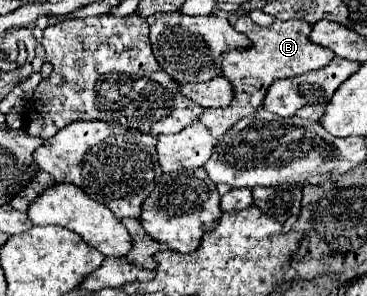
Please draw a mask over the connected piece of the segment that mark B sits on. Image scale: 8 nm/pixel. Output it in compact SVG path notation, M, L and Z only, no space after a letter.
M240 16L238 30L254 40L254 48L226 52L226 56L222 56L222 74L234 86L234 104L230 108L220 108L220 110L206 108L206 112L200 116L200 122L206 124L212 136L218 138L222 138L222 134L228 132L234 122L238 122L242 116L250 116L264 102L266 90L274 80L308 74L312 70L324 68L334 58L334 54L328 48L310 42L312 26L306 20L286 20L286 22L274 20L272 26L262 28L254 24L248 16Z

